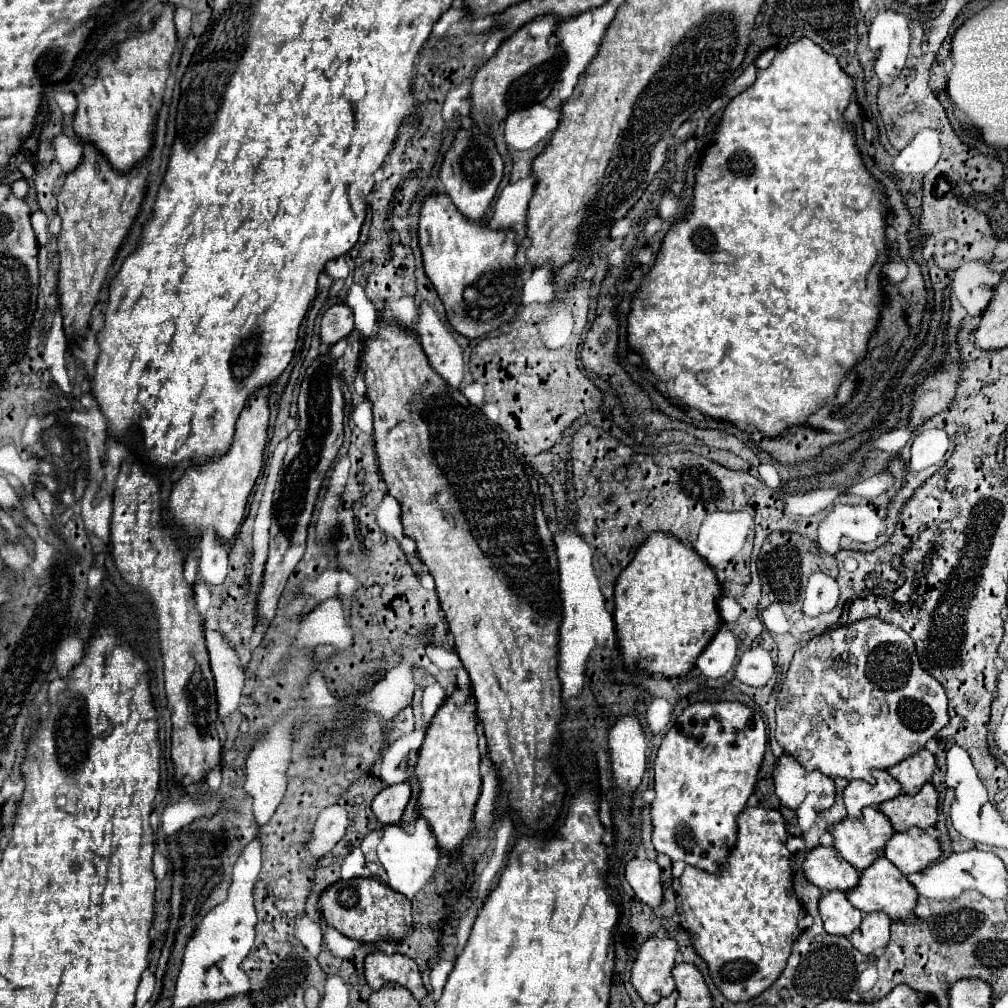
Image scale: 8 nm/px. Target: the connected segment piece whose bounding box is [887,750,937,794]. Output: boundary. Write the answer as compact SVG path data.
M921 750L919 754L911 756L909 760L899 762L897 766L889 768L887 772L899 780L905 794L917 794L923 784L927 784L937 768L937 760L929 750Z

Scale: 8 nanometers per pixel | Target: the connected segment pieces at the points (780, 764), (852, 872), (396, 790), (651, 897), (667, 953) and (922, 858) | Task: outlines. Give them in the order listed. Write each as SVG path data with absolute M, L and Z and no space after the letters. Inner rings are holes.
M783 754L777 760L775 770L775 794L779 796L781 804L797 810L807 794L817 794L819 804L815 806L817 812L823 812L835 804L835 784L829 776L821 772L807 772L791 754Z
M817 846L813 848L803 864L805 876L811 884L821 890L843 890L849 892L859 884L859 872L835 852L835 848Z
M407 782L387 786L385 790L381 790L375 796L375 800L371 804L371 810L383 826L397 824L403 816L403 810L405 810L407 802L409 802L409 796L411 796L411 786Z
M633 858L625 866L625 878L641 902L645 902L651 908L657 908L663 904L661 870L657 862L647 860L647 858L645 860Z
M651 936L643 942L631 970L631 984L645 1004L655 1004L675 990L671 970L677 952L679 948L673 938Z
M909 828L895 832L885 846L885 858L889 858L905 876L923 872L927 866L941 858L941 846L937 838L931 838L921 828Z

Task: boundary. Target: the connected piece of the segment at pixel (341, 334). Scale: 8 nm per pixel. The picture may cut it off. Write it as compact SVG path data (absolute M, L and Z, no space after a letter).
M345 302L327 308L321 320L321 340L323 344L335 344L337 340L349 336L353 330L353 312Z

